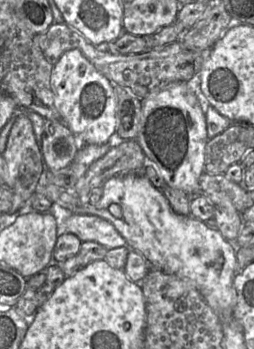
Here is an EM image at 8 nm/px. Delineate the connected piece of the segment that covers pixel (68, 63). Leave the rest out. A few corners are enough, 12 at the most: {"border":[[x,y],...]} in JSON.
{"border":[[78,49],[53,65],[61,120],[83,144],[116,135],[114,84]]}

